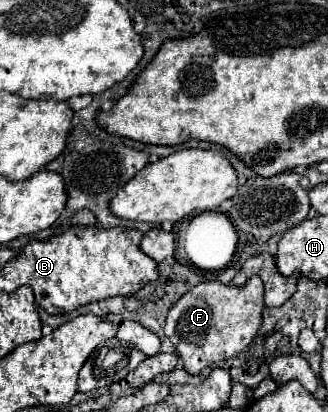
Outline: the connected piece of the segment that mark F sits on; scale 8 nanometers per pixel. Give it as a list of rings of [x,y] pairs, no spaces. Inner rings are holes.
[[[251,277],[247,285],[223,285],[219,281],[203,281],[187,291],[171,309],[165,323],[165,335],[175,345],[187,373],[197,375],[211,363],[229,359],[243,351],[261,327],[263,283]]]

